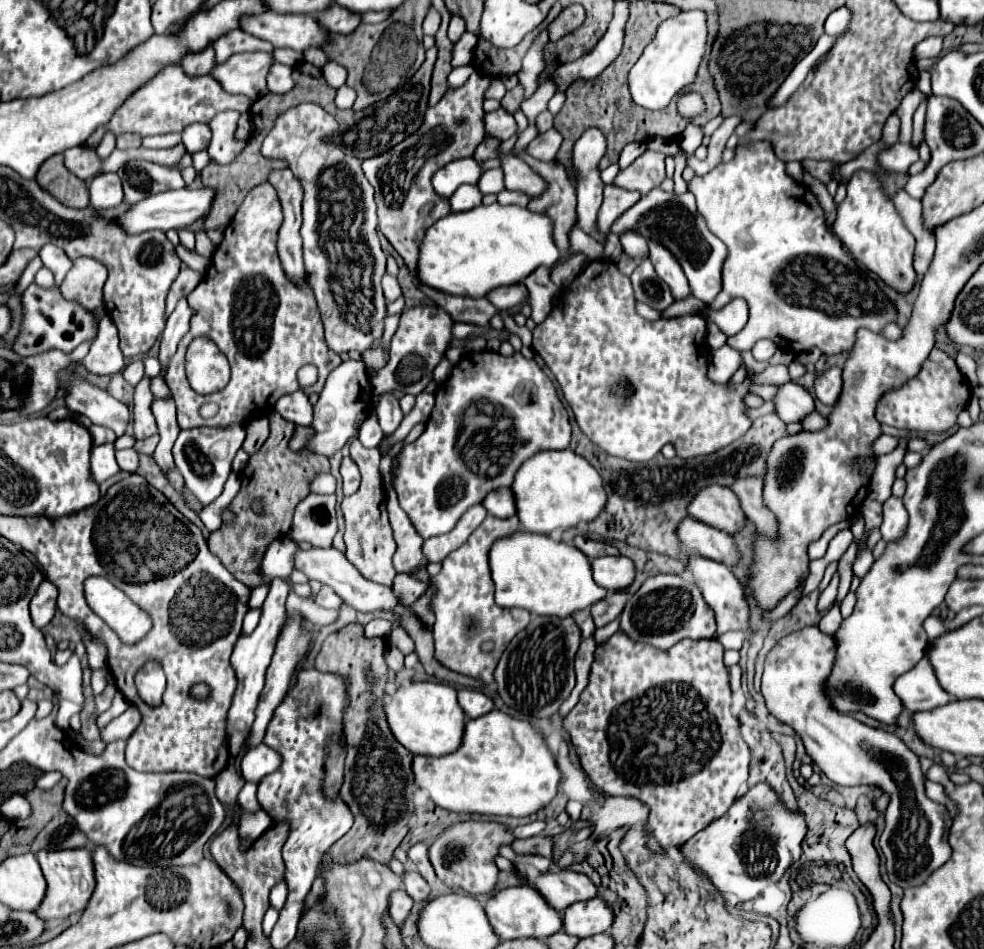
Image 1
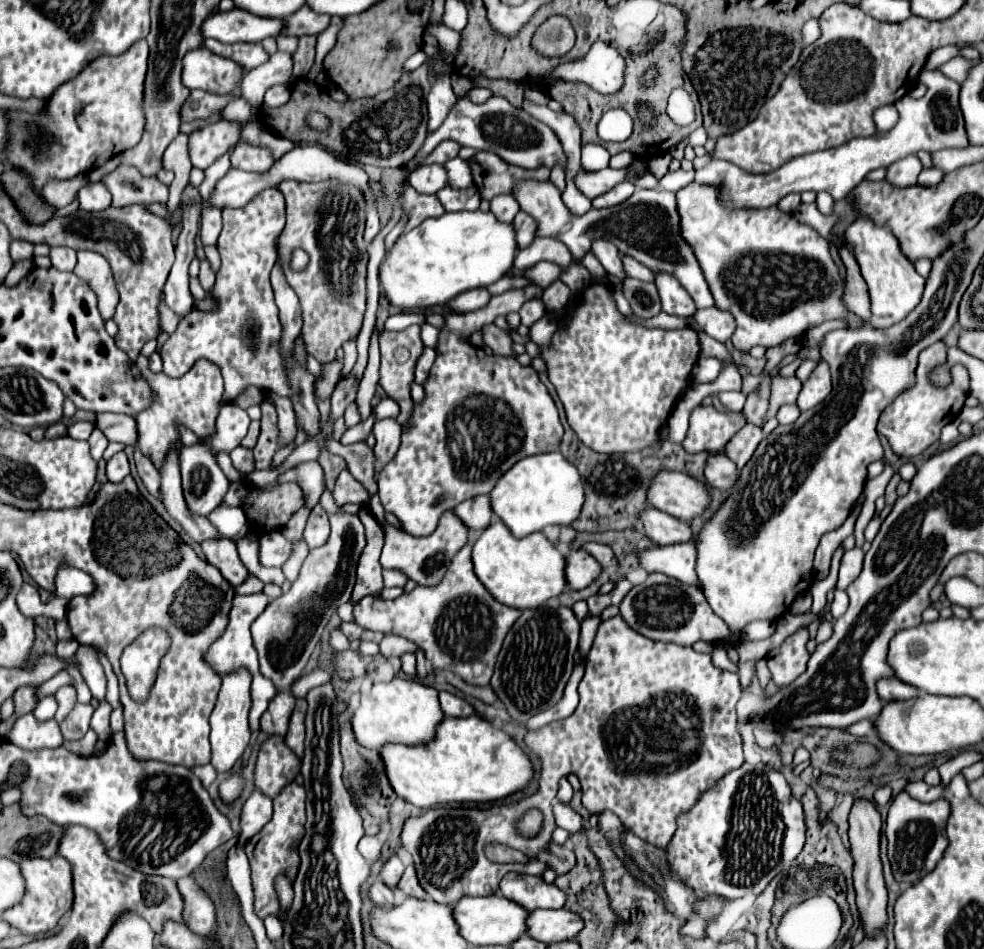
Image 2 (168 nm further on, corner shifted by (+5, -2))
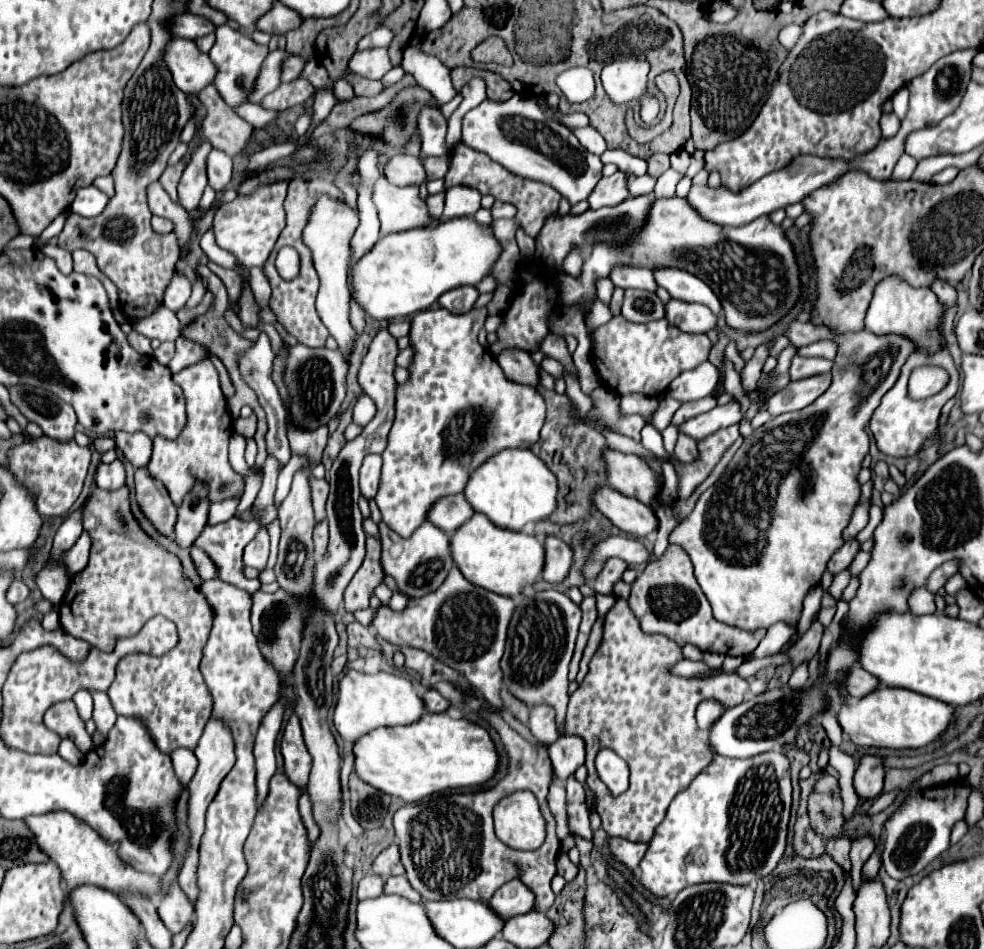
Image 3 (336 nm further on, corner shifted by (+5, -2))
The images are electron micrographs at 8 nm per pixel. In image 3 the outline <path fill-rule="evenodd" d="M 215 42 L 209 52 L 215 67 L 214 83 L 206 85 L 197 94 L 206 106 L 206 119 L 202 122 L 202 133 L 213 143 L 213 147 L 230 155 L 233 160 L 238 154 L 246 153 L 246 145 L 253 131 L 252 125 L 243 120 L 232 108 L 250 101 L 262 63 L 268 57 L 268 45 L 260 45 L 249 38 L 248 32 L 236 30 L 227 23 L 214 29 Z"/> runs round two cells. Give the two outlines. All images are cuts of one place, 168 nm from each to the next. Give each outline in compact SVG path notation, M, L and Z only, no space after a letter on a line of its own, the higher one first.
M227 23L214 29L215 42L209 52L215 67L214 86L229 108L236 108L250 101L262 63L268 57L268 45L260 45L249 38L248 32L236 30Z
M213 83L206 85L197 96L202 104L206 106L206 112L208 112L206 119L202 122L202 133L213 143L213 147L230 155L233 160L238 159L238 154L247 152L245 147L253 131L252 125L248 124L246 120L238 116L238 113L228 107Z

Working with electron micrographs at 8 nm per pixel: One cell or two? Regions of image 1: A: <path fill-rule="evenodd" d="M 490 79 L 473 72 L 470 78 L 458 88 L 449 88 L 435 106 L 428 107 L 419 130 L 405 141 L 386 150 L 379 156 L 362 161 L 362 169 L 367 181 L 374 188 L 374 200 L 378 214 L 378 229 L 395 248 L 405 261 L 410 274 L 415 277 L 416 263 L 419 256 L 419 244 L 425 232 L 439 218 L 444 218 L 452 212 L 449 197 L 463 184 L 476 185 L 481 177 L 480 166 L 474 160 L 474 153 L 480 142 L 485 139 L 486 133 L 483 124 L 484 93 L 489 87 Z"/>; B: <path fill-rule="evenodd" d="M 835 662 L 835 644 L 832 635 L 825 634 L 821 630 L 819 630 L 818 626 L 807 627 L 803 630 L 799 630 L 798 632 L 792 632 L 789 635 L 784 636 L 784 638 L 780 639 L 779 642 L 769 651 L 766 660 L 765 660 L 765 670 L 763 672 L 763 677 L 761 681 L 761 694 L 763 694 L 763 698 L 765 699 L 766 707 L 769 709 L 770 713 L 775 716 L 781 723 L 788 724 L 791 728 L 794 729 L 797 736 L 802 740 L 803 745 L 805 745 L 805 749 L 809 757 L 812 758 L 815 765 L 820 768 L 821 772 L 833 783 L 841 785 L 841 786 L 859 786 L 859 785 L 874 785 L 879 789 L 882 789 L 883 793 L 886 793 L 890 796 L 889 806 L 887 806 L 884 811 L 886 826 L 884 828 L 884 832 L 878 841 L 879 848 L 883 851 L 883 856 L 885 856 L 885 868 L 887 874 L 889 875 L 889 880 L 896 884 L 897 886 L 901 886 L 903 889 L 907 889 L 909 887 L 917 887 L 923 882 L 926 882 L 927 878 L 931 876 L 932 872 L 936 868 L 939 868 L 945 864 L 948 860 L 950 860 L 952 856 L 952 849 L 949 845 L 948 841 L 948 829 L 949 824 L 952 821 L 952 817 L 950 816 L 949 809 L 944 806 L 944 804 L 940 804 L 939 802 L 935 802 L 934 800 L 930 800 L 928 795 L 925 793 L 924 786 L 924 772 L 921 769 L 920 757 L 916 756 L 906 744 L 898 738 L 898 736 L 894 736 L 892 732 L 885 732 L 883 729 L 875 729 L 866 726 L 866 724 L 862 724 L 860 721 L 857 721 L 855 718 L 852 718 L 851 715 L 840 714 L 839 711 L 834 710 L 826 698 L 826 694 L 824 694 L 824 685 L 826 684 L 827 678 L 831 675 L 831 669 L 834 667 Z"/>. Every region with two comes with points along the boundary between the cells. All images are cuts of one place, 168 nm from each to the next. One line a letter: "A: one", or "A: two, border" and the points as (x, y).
A: two, border (473, 157), (466, 156), (454, 159), (443, 165), (430, 178), (431, 187), (448, 199)
B: one

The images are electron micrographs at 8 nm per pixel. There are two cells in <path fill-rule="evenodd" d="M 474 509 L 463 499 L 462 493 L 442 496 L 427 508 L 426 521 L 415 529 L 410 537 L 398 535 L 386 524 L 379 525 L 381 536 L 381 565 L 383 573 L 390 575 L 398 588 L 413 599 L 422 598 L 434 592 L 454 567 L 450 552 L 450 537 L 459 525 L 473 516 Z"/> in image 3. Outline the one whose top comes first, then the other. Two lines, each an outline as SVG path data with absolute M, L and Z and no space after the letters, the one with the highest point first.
M462 493L442 496L431 503L427 508L426 521L431 522L435 528L442 530L448 537L453 536L459 525L473 516L474 509L463 499Z
M424 521L410 537L398 535L386 524L379 525L381 536L381 565L383 573L390 575L398 588L413 599L422 598L434 592L454 567L450 552L450 537L431 522Z

